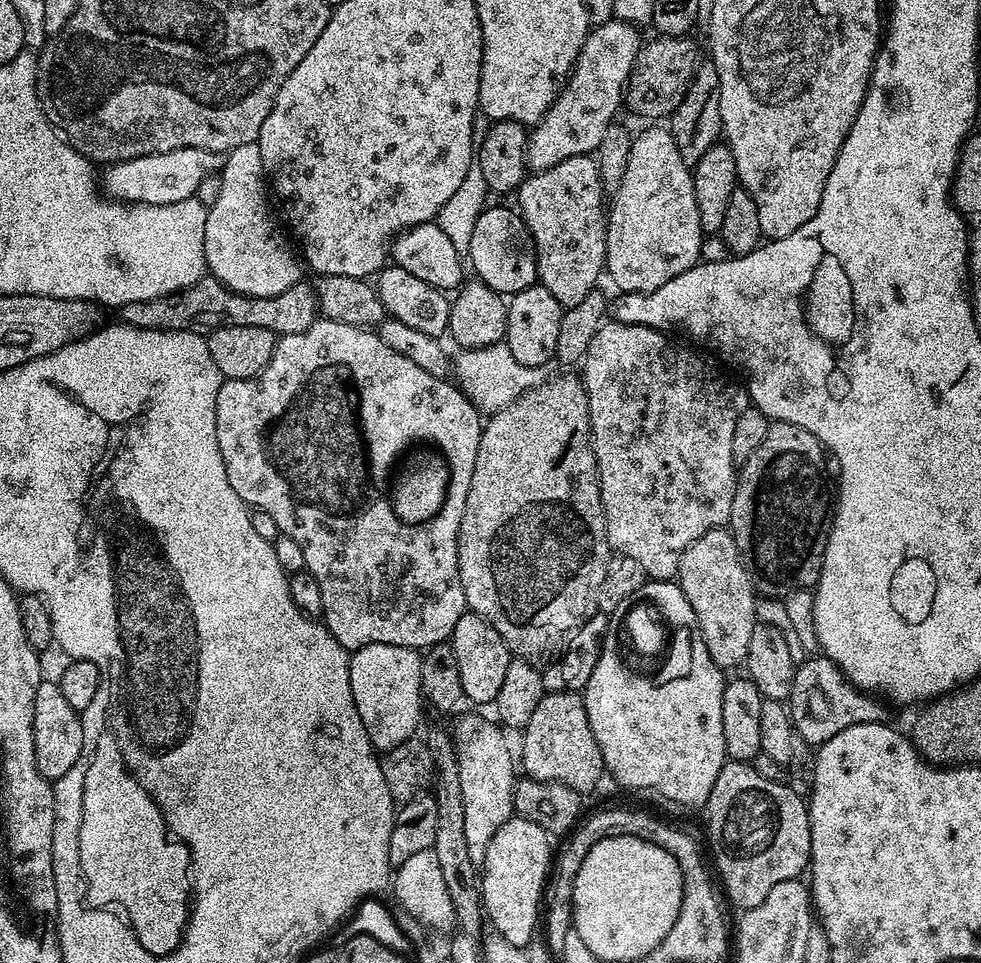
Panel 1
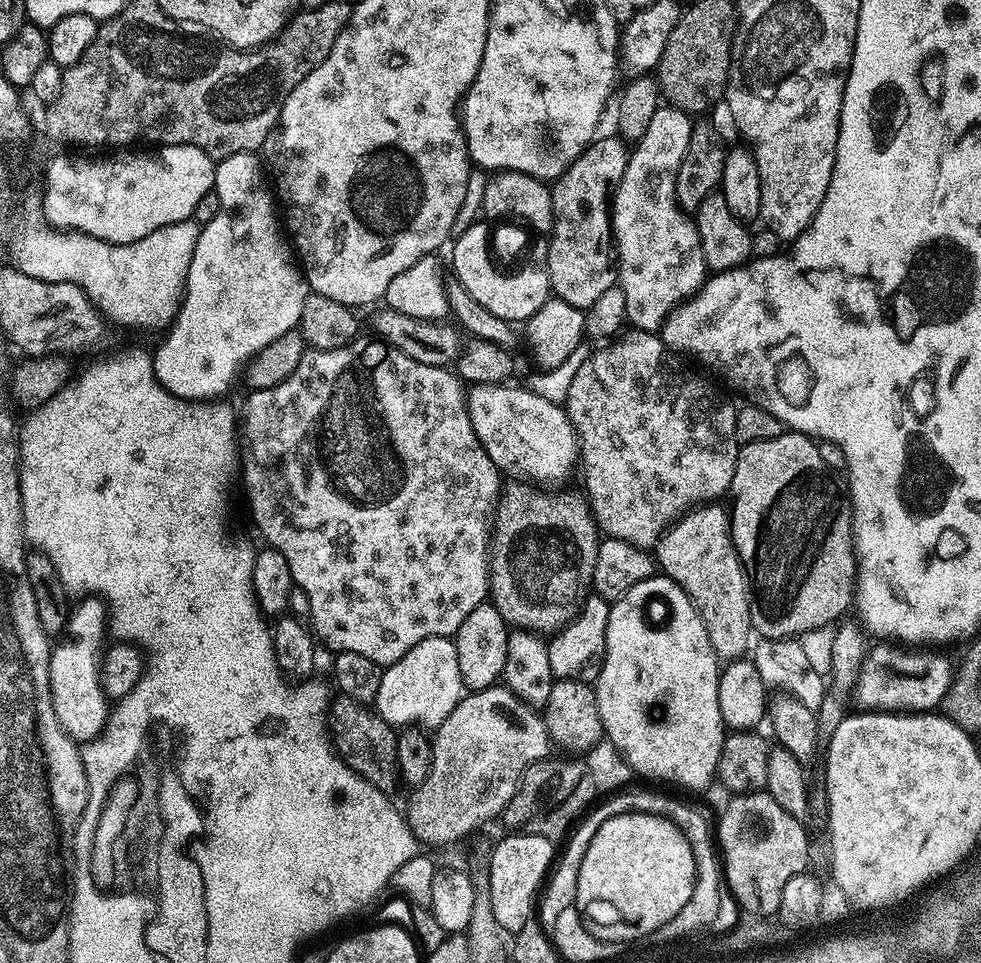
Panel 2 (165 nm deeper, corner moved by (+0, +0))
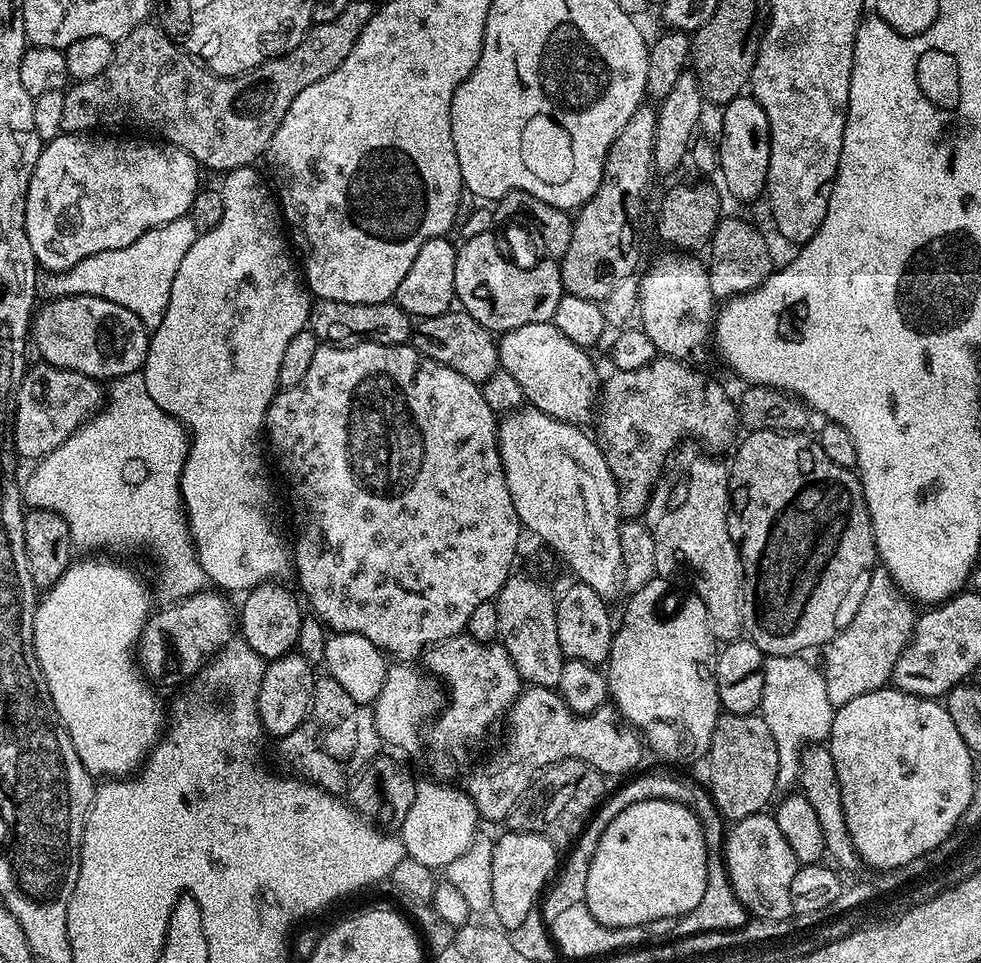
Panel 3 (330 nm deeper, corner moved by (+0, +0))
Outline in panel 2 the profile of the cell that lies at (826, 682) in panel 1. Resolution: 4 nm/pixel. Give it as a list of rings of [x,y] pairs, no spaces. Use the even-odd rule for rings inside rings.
[[[876,642],[873,648],[871,645],[870,651],[865,655],[863,662],[860,663],[860,669],[856,672],[854,704],[857,704],[857,709],[865,712],[893,714],[928,714],[939,709],[943,705],[944,695],[952,681],[954,664],[953,661],[948,661],[946,657],[939,656],[936,652],[939,651],[905,650],[903,647],[893,646],[888,642]]]

